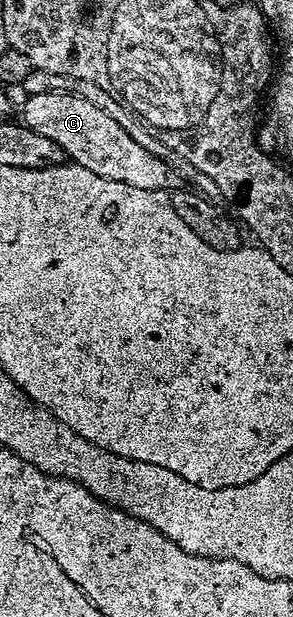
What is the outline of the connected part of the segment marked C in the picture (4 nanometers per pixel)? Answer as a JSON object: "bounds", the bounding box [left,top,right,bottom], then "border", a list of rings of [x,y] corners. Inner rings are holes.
{"bounds":[20,94,179,192],"border":[[[32,94],[20,107],[20,114],[22,125],[60,144],[73,165],[88,168],[88,172],[96,172],[96,176],[104,176],[132,188],[167,192],[179,185],[179,175],[170,171],[166,158],[158,158],[148,152],[148,148],[140,148],[140,144],[136,144],[136,140],[132,140],[132,136],[128,136],[112,116],[108,116],[108,112],[100,112],[100,108],[96,108],[96,104],[88,104],[88,100],[74,94]]]}

